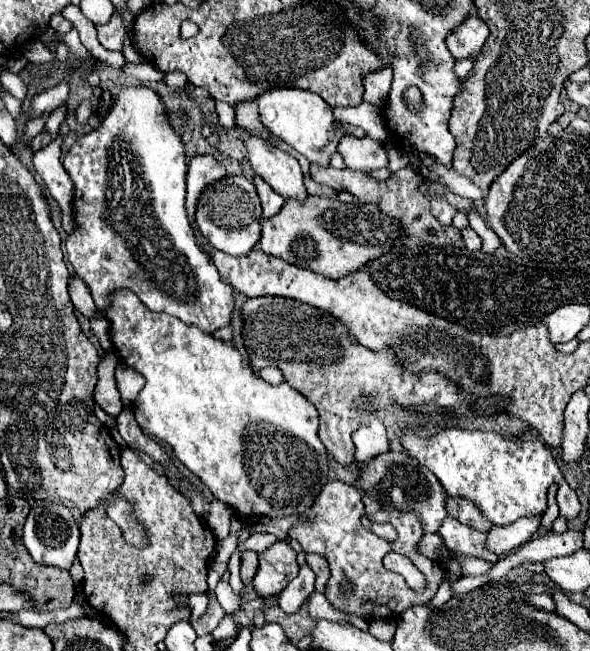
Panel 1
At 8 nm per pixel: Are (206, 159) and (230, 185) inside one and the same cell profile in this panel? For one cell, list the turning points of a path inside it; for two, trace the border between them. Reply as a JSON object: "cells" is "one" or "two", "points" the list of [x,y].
{"cells":"two","points":[[193,224],[194,209],[202,189],[205,189],[209,184],[214,184],[214,181],[221,180],[221,178],[227,175]]}

